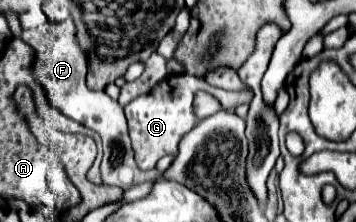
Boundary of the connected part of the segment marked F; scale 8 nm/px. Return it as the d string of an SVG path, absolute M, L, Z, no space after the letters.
M65 20L63 24L47 24L45 30L33 28L19 34L21 40L25 40L33 48L33 74L37 82L43 86L49 102L67 118L95 130L103 140L103 182L111 186L119 186L123 190L131 188L135 184L135 174L139 172L135 160L133 160L133 148L127 134L127 120L123 114L123 106L119 106L117 100L111 100L104 90L93 91L85 86L85 72L87 72L87 60L85 52L81 52L77 40L75 40L75 24L73 20Z

